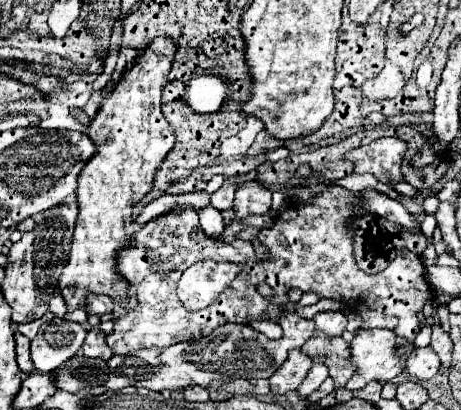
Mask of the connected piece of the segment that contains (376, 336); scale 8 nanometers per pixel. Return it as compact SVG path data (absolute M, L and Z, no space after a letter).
M386 328L358 330L352 340L352 362L358 372L346 382L346 390L364 388L372 380L392 382L406 368L406 360L396 354L396 334Z

